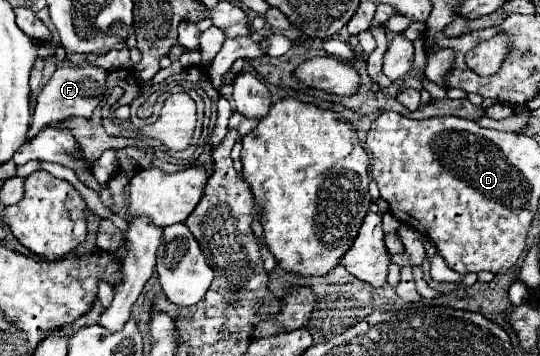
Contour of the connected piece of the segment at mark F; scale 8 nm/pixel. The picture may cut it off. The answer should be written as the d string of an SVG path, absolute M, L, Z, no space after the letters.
M92 64L82 66L82 68L74 68L74 66L58 68L52 74L52 78L48 80L48 84L38 94L38 102L36 102L34 116L32 116L27 134L28 138L32 138L36 132L40 132L40 128L52 124L52 122L66 120L70 116L90 118L94 108L100 104L98 100L102 100L102 96L106 94L106 76L108 76L108 70L104 70L102 66L92 66Z

